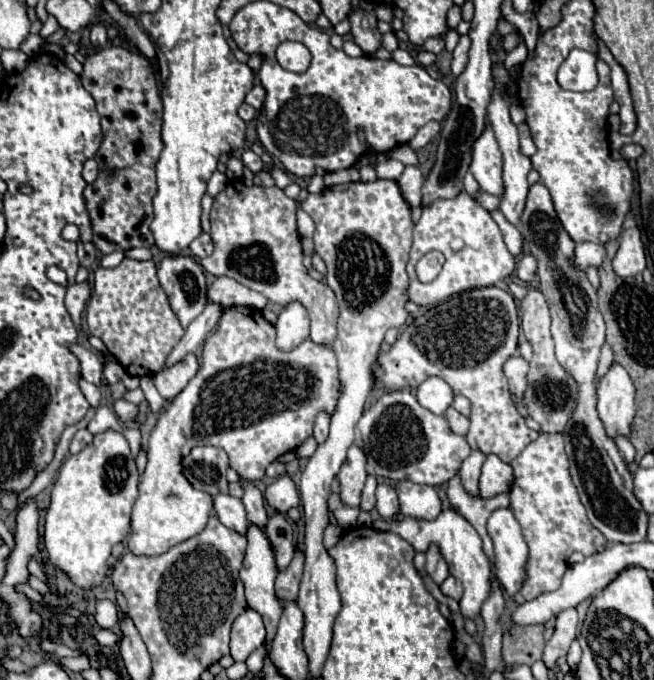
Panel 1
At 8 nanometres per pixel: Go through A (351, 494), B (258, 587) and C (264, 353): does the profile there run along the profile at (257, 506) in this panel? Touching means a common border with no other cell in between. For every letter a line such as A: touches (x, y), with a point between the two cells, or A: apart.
A: apart
B: touches (257, 526)
C: touches (250, 481)

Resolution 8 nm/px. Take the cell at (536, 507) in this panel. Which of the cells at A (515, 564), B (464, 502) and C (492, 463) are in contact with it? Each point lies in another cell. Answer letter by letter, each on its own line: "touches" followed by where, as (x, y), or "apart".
A: touches (526, 544)
B: touches (508, 500)
C: touches (512, 476)

